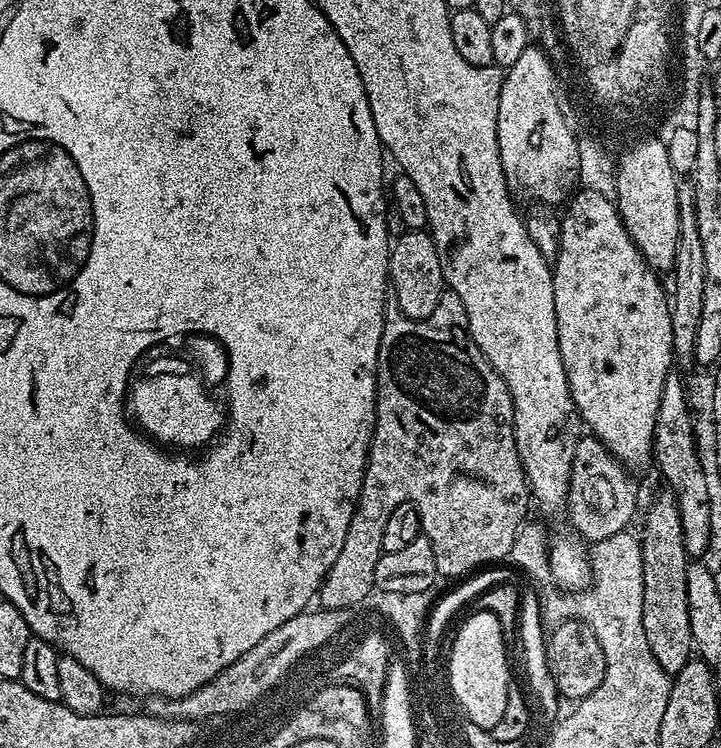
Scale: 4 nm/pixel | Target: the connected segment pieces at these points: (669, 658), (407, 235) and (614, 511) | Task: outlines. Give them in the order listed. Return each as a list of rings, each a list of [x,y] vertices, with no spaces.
[[[662,488],[651,500],[640,529],[640,537],[643,560],[642,626],[655,661],[665,673],[673,676],[691,659],[694,645],[693,635],[690,634],[686,585],[690,557],[682,538],[681,512],[671,489]]]
[[[404,230],[401,236],[395,237],[388,258],[388,278],[391,295],[396,295],[395,307],[404,316],[412,320],[430,318],[434,314],[434,306],[442,298],[446,290],[444,271],[436,243],[424,230]]]
[[[591,434],[581,435],[578,446],[574,446],[574,462],[570,466],[568,483],[568,520],[572,523],[571,531],[585,542],[602,541],[611,535],[625,531],[636,512],[638,504],[638,486],[635,480],[624,470],[623,461],[617,459],[607,445]]]

